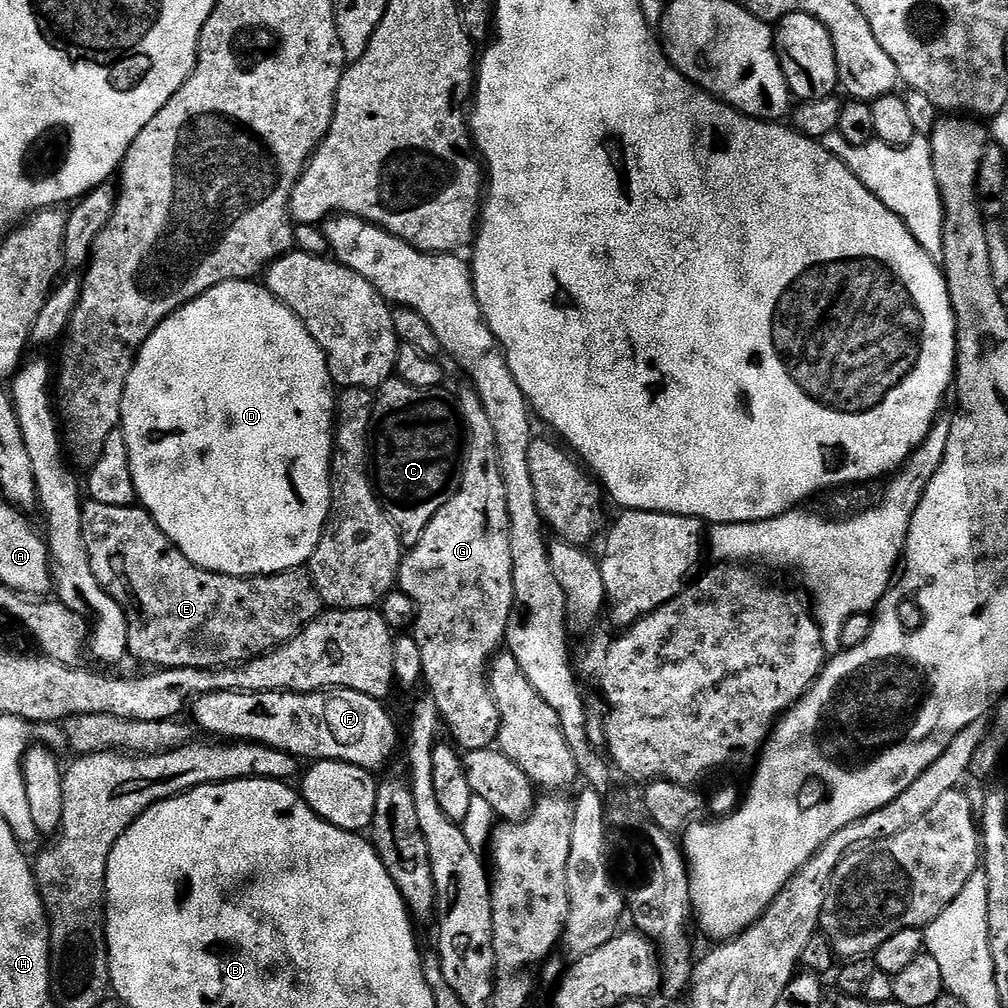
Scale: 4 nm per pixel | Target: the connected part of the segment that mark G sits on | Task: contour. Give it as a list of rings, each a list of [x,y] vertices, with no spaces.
[[[465,386],[454,396],[454,403],[466,437],[460,489],[446,506],[442,506],[442,510],[438,510],[438,514],[434,514],[430,526],[426,526],[416,545],[407,549],[400,561],[398,588],[416,603],[420,611],[416,616],[414,635],[422,653],[423,683],[428,684],[427,693],[438,702],[443,727],[453,736],[455,747],[470,753],[493,747],[500,735],[500,715],[488,689],[488,669],[492,657],[505,643],[508,619],[514,614],[514,566],[510,556],[510,510],[506,510],[506,482],[502,482],[494,425],[475,388]]]

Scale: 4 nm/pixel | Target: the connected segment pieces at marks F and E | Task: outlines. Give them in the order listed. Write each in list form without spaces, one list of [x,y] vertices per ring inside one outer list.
[[[325,688],[322,692],[211,692],[196,697],[191,705],[191,719],[197,729],[202,728],[214,735],[211,737],[228,742],[265,744],[274,750],[289,752],[304,762],[341,760],[377,770],[391,762],[396,747],[402,744],[401,733],[400,736],[396,733],[396,724],[384,707],[381,701],[349,688]]]
[[[91,498],[85,499],[80,505],[82,514],[82,534],[84,535],[84,545],[90,558],[90,570],[94,570],[94,578],[122,606],[122,610],[128,619],[128,656],[131,659],[141,660],[144,664],[152,664],[153,669],[163,670],[165,668],[230,668],[237,664],[245,664],[248,660],[253,660],[259,656],[264,656],[267,652],[277,648],[278,645],[292,640],[310,622],[317,620],[325,607],[325,602],[318,594],[314,586],[311,575],[304,570],[293,570],[291,572],[279,572],[273,576],[231,576],[221,572],[211,572],[186,558],[170,538],[166,538],[164,531],[154,522],[154,518],[145,510],[143,506],[106,506],[106,502],[98,502]]]

